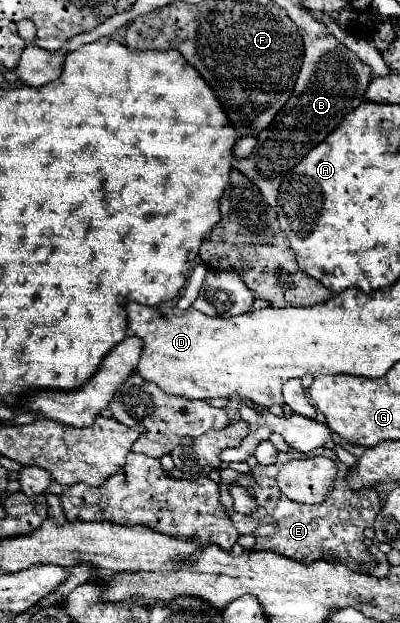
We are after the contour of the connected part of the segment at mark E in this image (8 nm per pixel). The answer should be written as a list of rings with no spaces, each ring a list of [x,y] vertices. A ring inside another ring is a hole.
[[[320,447],[306,453],[306,455],[296,453],[296,451],[292,451],[292,453],[279,452],[277,460],[278,463],[272,465],[272,467],[258,465],[256,469],[252,469],[252,473],[250,473],[252,481],[242,481],[242,475],[236,473],[234,469],[222,469],[220,471],[220,477],[222,477],[220,501],[230,511],[232,523],[238,529],[238,533],[240,535],[254,535],[258,525],[272,523],[272,525],[278,527],[278,533],[272,535],[272,537],[256,537],[256,549],[274,551],[278,555],[290,557],[290,559],[300,561],[300,563],[312,563],[312,561],[318,561],[318,559],[326,559],[326,561],[334,561],[334,563],[344,563],[346,567],[350,567],[354,571],[358,571],[360,565],[376,565],[374,557],[368,553],[368,549],[364,545],[364,529],[372,527],[372,521],[374,521],[376,513],[380,511],[380,497],[378,497],[378,493],[372,487],[362,489],[362,491],[348,489],[345,480],[348,467],[337,458],[333,449]],[[315,456],[325,456],[336,463],[338,473],[334,486],[326,500],[322,503],[316,505],[294,503],[278,489],[276,473],[278,473],[280,465],[284,462]],[[236,483],[246,487],[248,493],[256,499],[258,507],[254,509],[254,513],[242,515],[242,513],[234,513],[232,511],[230,485],[236,485]]]

